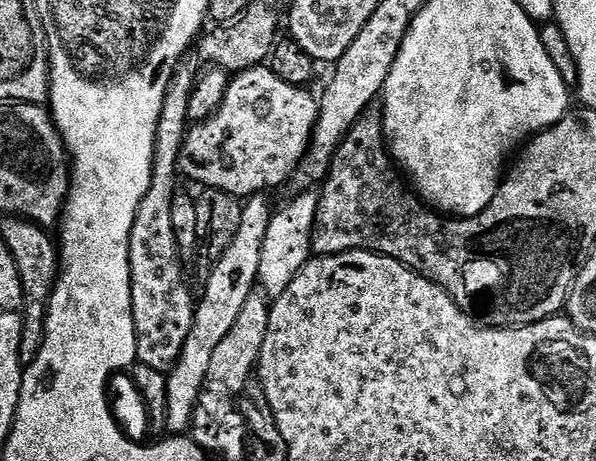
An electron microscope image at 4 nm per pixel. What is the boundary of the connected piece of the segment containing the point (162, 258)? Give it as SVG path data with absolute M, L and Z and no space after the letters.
M186 64L180 65L171 78L171 83L165 96L165 104L161 108L161 120L157 124L155 137L155 159L151 172L149 192L141 200L137 208L137 216L133 220L133 232L129 240L129 268L131 269L131 295L133 296L133 324L135 325L135 339L137 340L138 361L149 364L149 368L157 368L164 372L170 371L176 360L181 356L181 348L185 348L185 340L189 340L189 332L193 328L197 294L191 291L187 283L187 274L183 271L185 259L179 253L177 236L173 230L173 200L177 193L175 177L180 177L179 154L187 140L189 129L189 100L191 89L196 83L196 75Z

